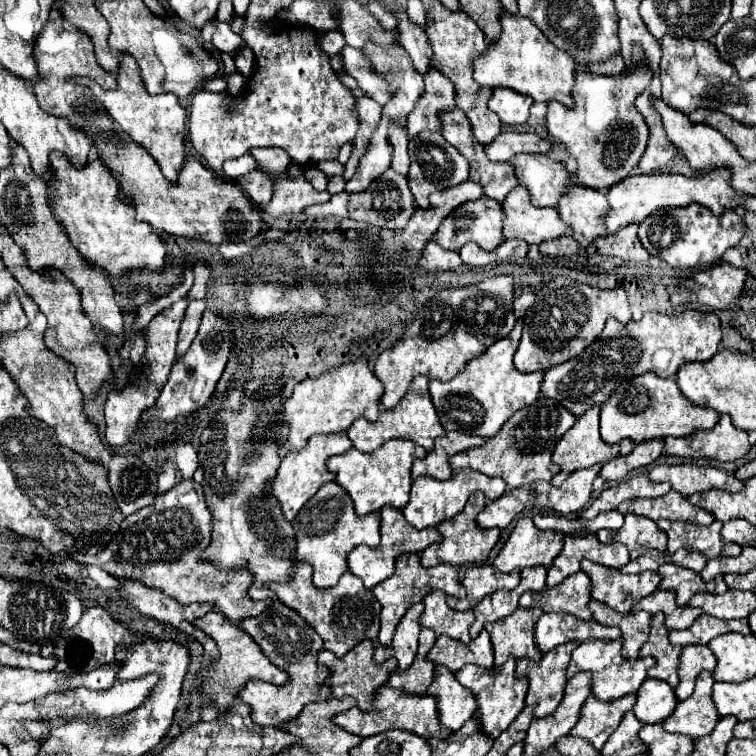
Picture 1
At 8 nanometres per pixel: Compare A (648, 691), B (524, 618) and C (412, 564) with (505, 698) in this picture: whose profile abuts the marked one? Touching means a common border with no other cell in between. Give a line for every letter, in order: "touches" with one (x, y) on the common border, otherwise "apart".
A: apart
B: touches (505, 663)
C: apart

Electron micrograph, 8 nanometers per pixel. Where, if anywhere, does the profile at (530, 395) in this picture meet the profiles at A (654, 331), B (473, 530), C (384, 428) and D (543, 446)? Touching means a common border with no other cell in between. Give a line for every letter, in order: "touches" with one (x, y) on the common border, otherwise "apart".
A: touches (541, 382)
B: apart
C: touches (435, 408)
D: touches (512, 414)

